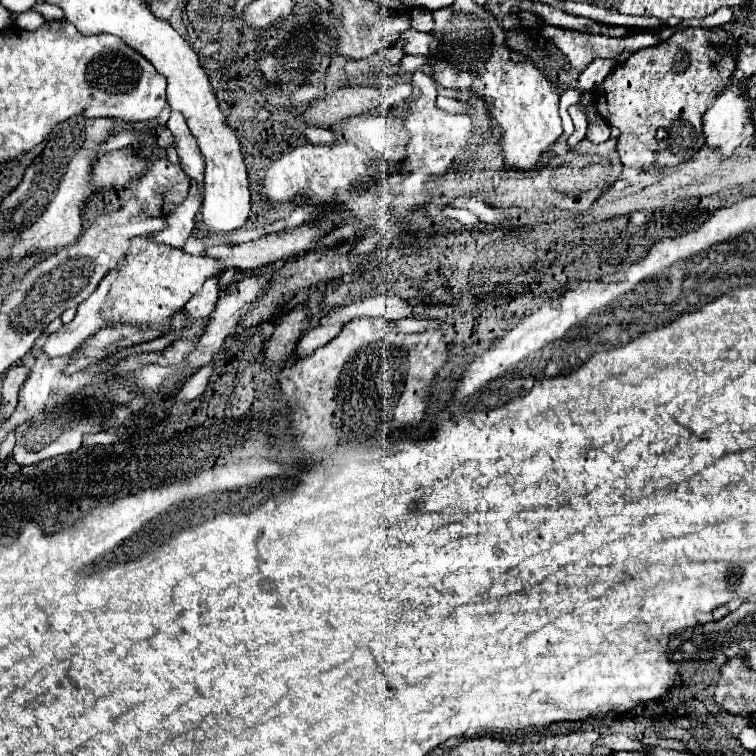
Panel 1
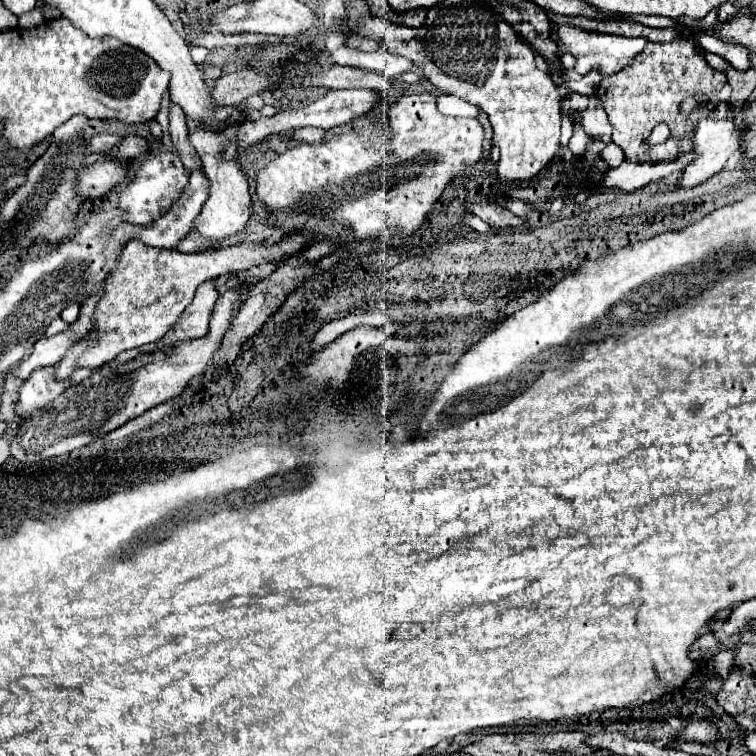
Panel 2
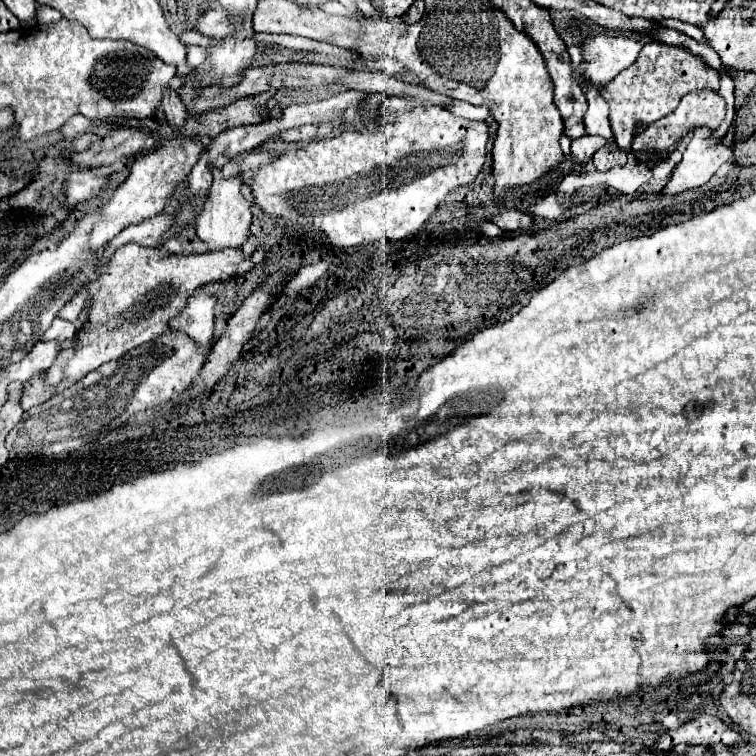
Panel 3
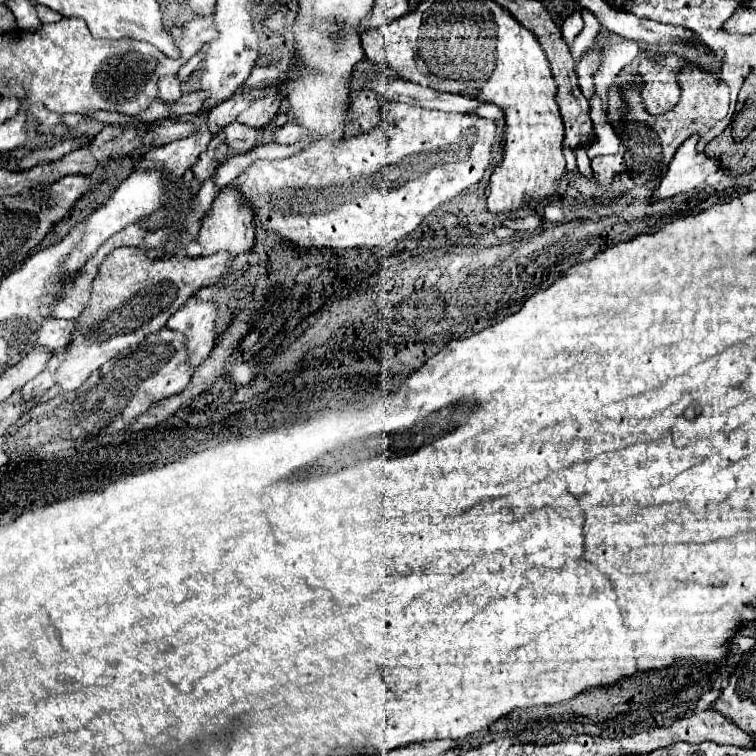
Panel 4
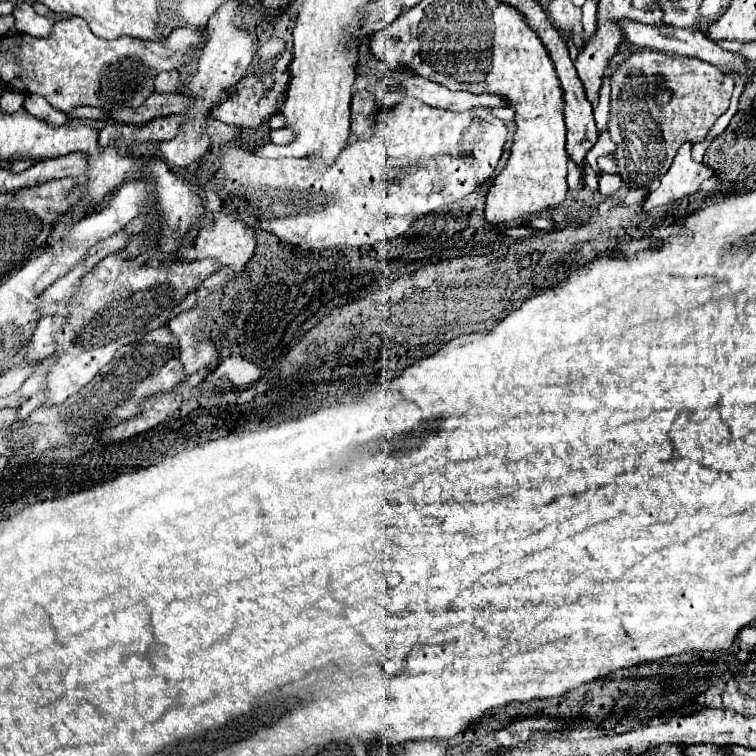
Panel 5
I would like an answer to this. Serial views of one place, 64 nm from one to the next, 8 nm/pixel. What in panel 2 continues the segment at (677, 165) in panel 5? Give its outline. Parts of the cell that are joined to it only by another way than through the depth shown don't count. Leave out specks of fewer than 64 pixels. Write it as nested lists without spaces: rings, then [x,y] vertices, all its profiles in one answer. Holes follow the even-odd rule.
[[[718,102],[718,118],[706,118],[706,122],[698,122],[696,126],[696,134],[694,134],[694,148],[692,148],[692,160],[688,162],[688,166],[684,168],[682,178],[678,180],[676,188],[694,188],[702,182],[706,182],[708,178],[712,178],[716,172],[720,172],[726,164],[726,160],[740,148],[740,140],[742,140],[742,130],[736,132],[734,122],[726,120],[726,102]]]

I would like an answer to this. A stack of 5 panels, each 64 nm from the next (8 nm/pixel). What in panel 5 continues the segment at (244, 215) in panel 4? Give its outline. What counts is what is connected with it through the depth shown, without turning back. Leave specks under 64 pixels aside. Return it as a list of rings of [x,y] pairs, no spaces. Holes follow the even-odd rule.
[[[222,208],[214,218],[212,230],[200,230],[196,238],[196,260],[214,258],[220,268],[230,268],[234,276],[244,274],[246,264],[254,256],[254,238],[248,234],[248,226],[244,226],[236,214]]]

